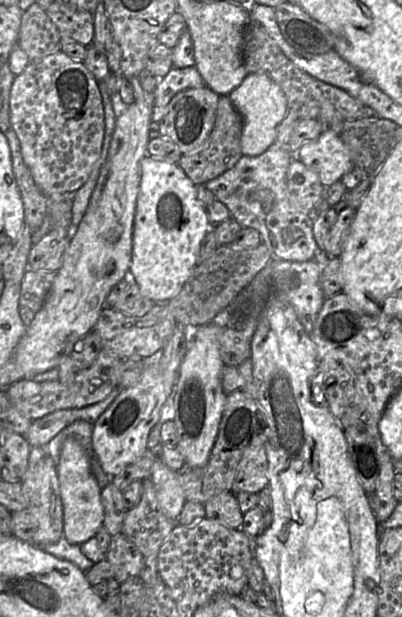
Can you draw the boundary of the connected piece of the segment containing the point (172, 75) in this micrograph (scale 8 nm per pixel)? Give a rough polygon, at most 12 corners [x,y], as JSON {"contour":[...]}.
{"contour":[[195,66],[171,68],[153,92],[152,122],[177,93],[205,82]]}

